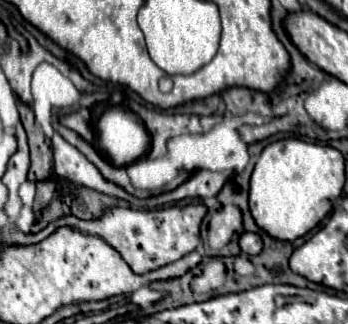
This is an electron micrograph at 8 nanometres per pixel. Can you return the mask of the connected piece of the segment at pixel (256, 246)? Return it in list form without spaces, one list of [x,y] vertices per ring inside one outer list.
[[[243,233],[239,237],[239,245],[241,245],[241,251],[247,253],[247,255],[259,255],[261,249],[263,249],[261,237],[255,235],[255,233]]]

